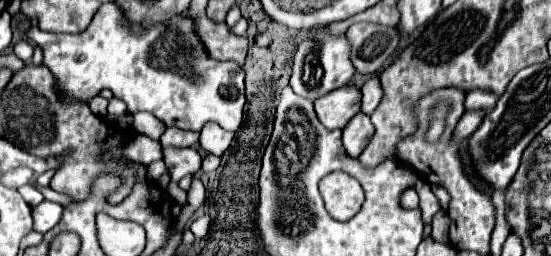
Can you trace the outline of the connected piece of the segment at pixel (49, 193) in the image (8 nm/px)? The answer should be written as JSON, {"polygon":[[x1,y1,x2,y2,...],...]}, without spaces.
{"polygon":[[32,183,32,185,34,185,34,187,38,187,38,189,44,193,44,197,46,197,48,201,58,203,62,206,73,202,72,199,68,199,68,197,64,197,64,195,60,195,60,193,54,193,54,191,52,191,52,189,48,189,48,187,40,187,38,183]]}

